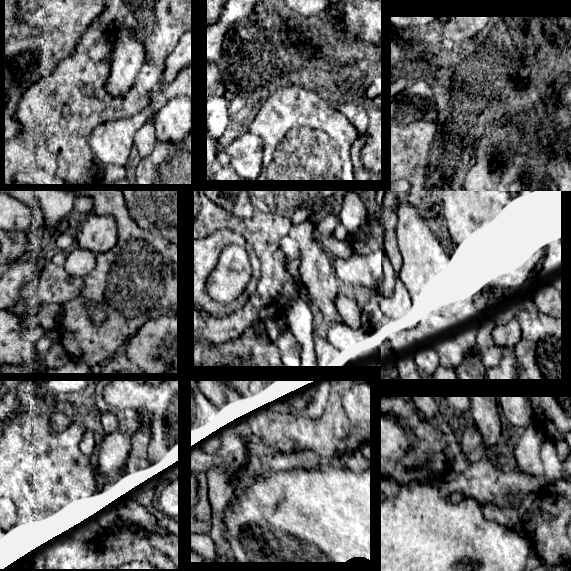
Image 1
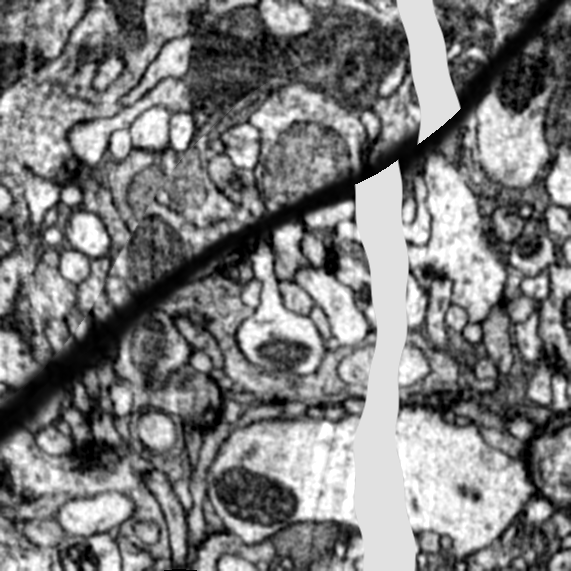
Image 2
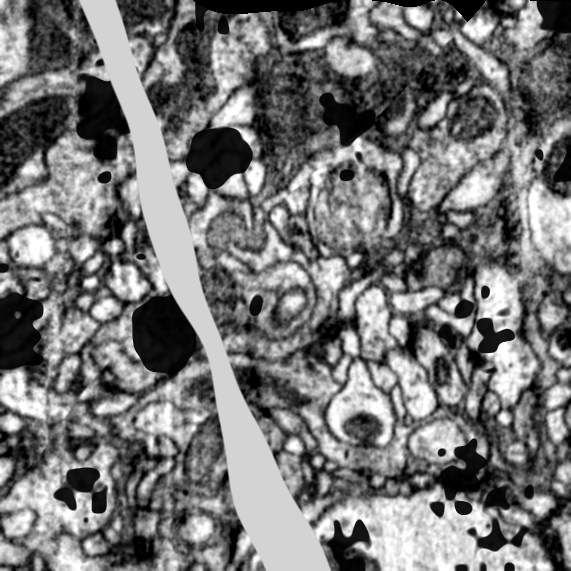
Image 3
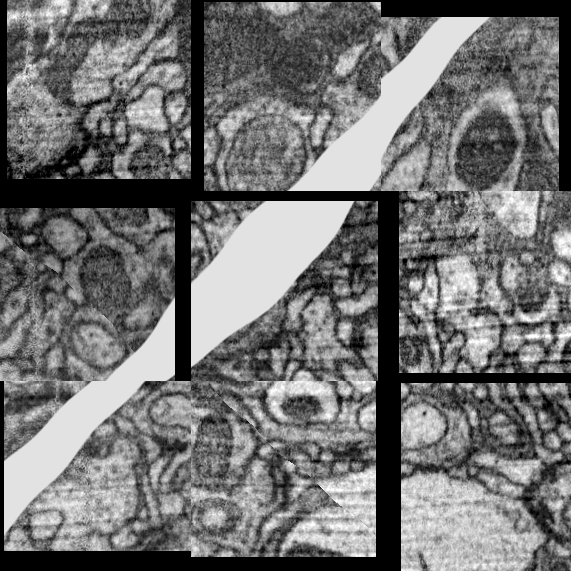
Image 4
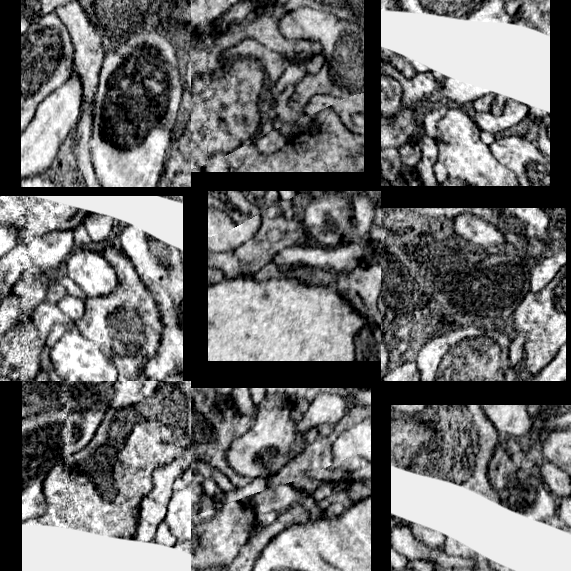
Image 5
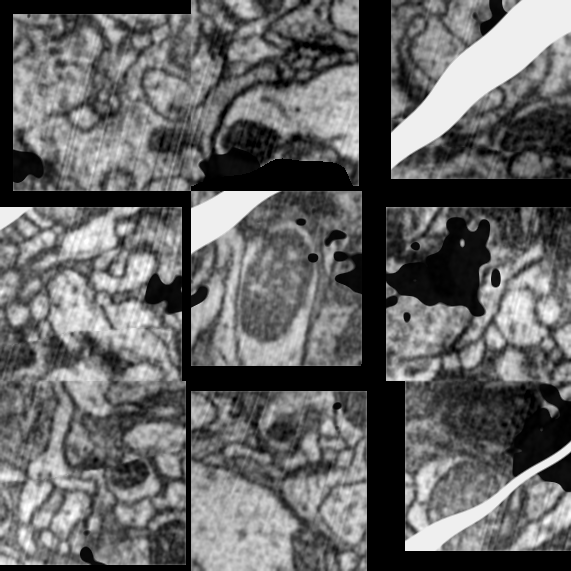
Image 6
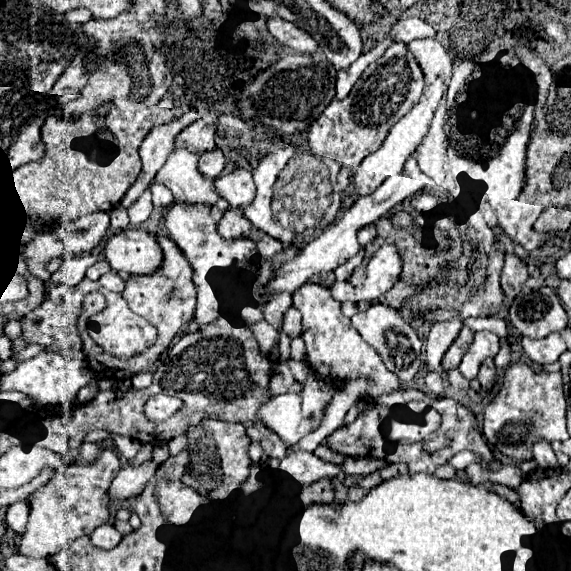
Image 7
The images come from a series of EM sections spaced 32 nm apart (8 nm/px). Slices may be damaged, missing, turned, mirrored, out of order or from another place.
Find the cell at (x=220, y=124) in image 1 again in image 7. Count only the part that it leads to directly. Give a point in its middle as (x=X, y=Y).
(x=212, y=164)

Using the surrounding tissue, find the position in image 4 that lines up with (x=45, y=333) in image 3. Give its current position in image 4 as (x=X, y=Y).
(x=28, y=320)

